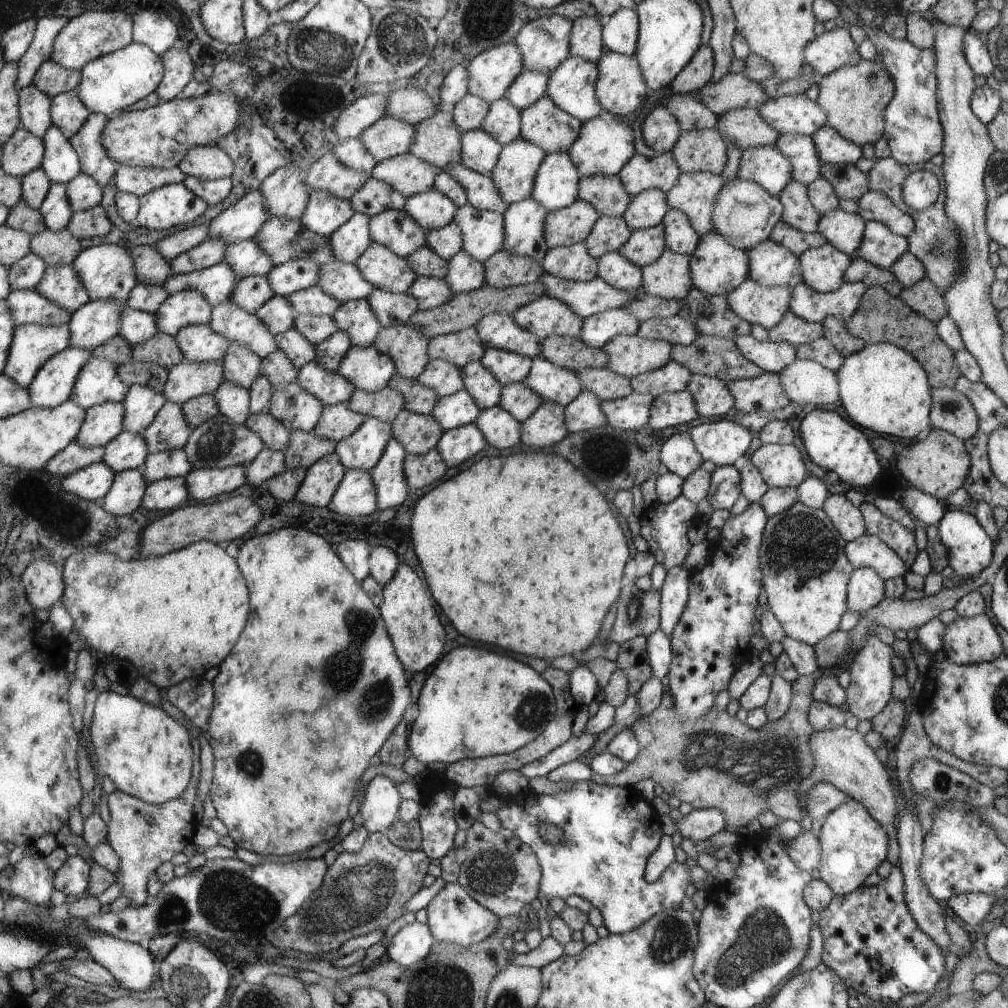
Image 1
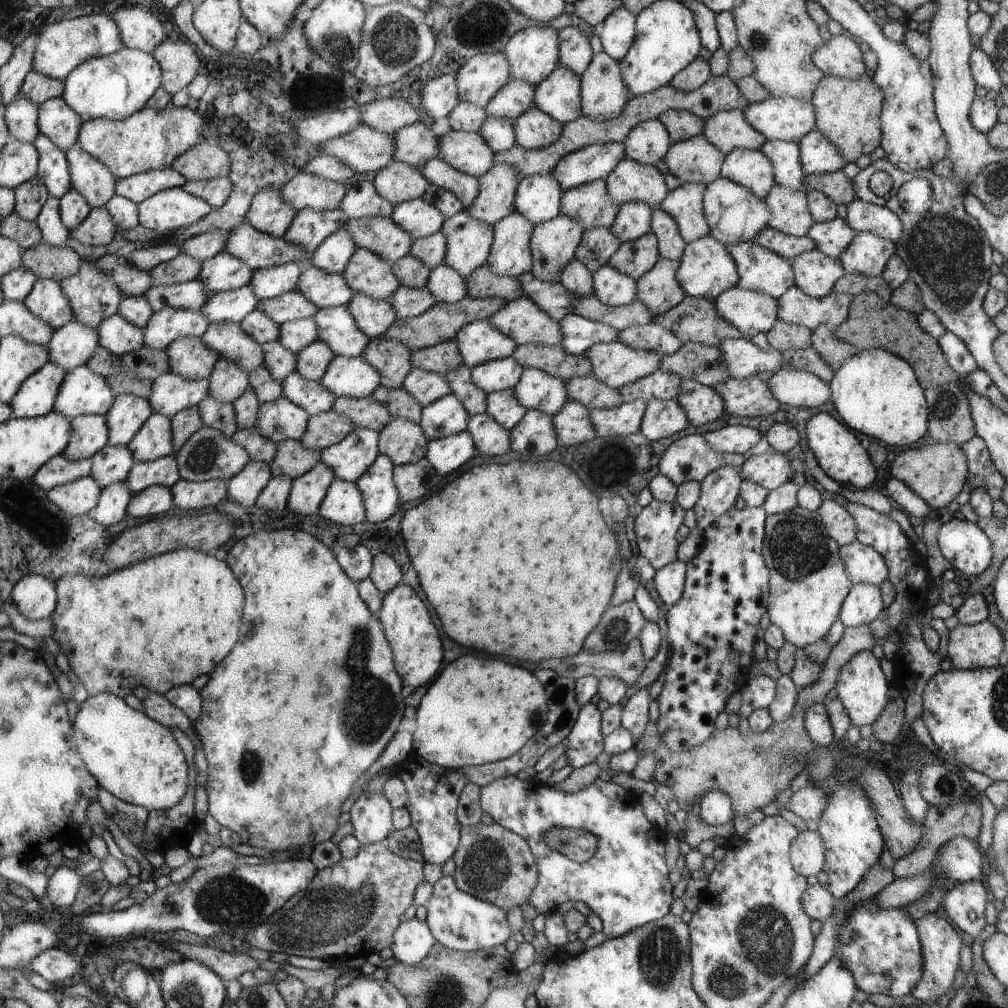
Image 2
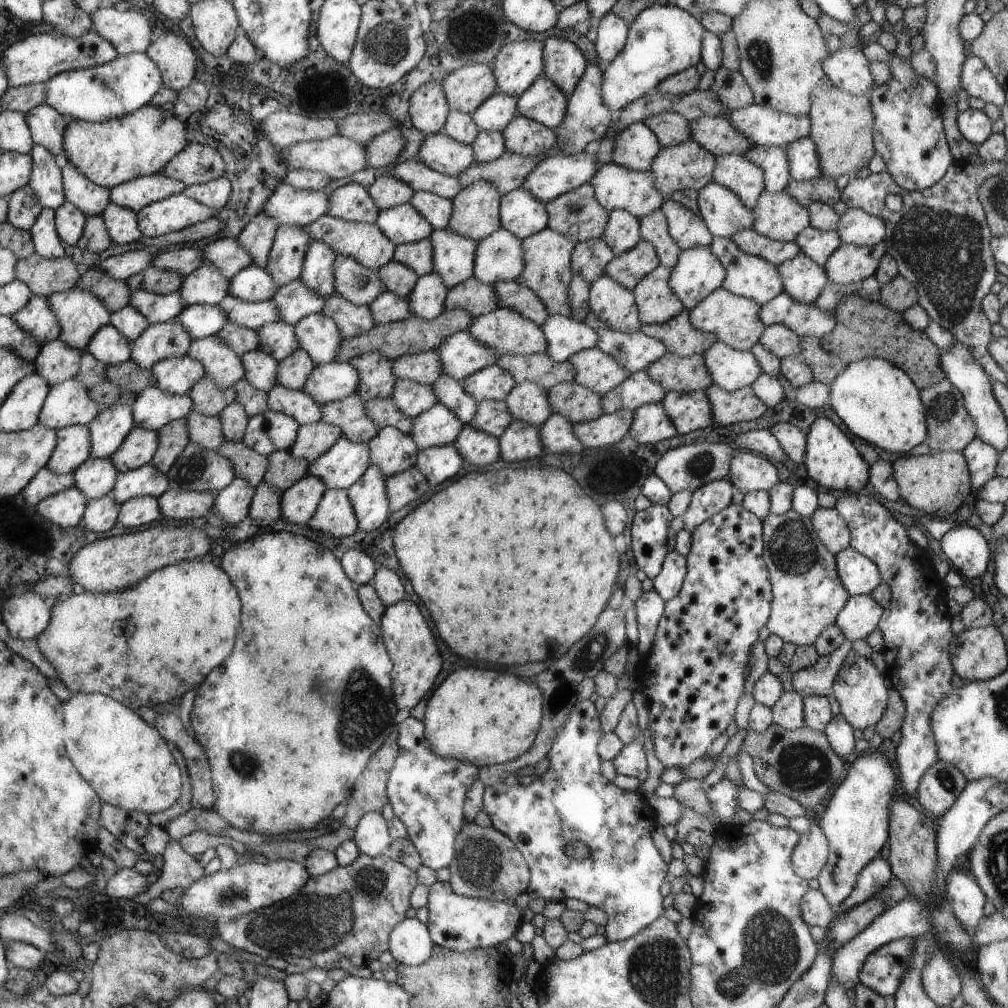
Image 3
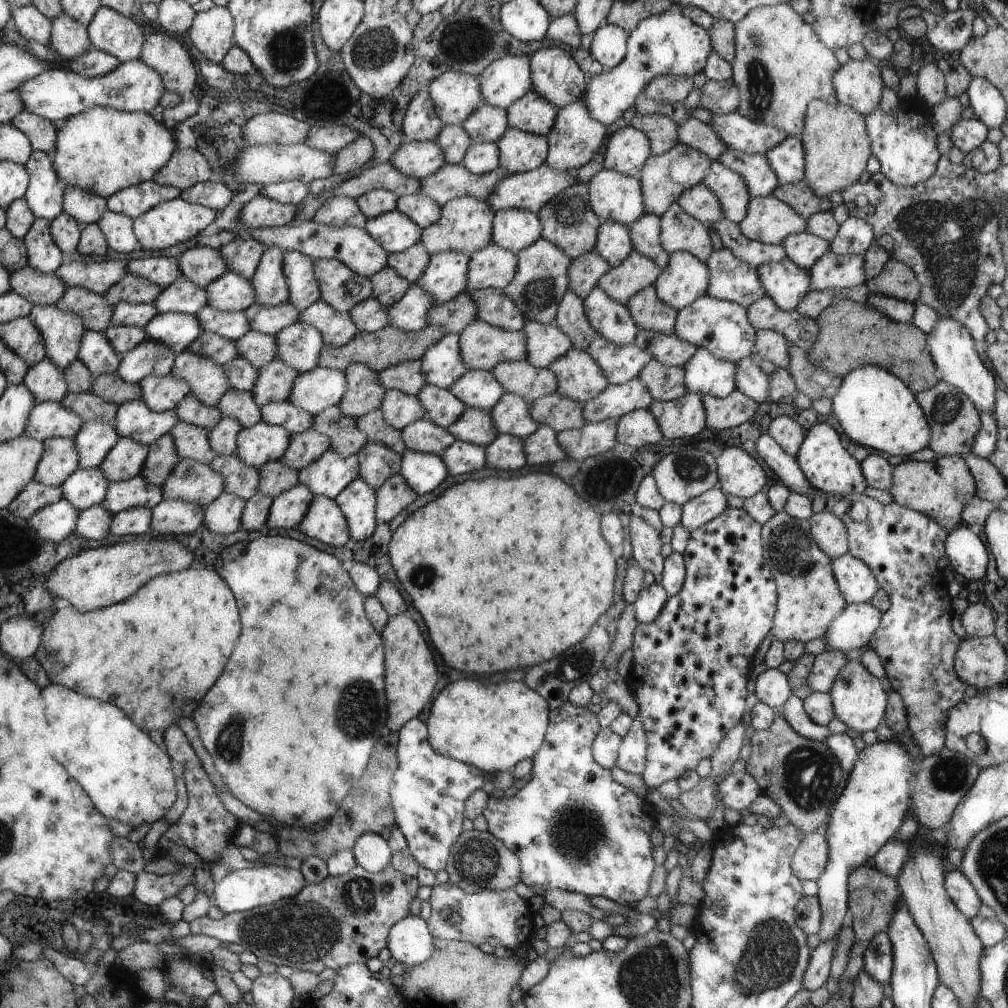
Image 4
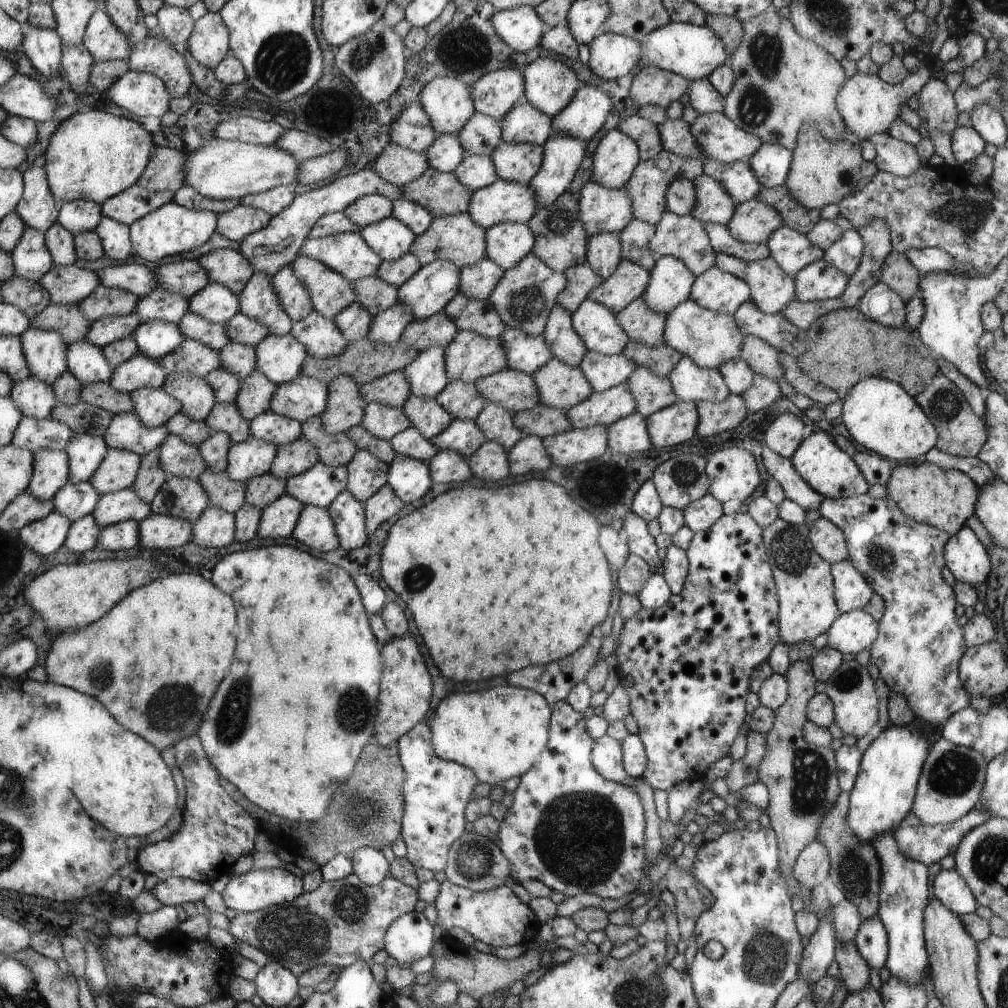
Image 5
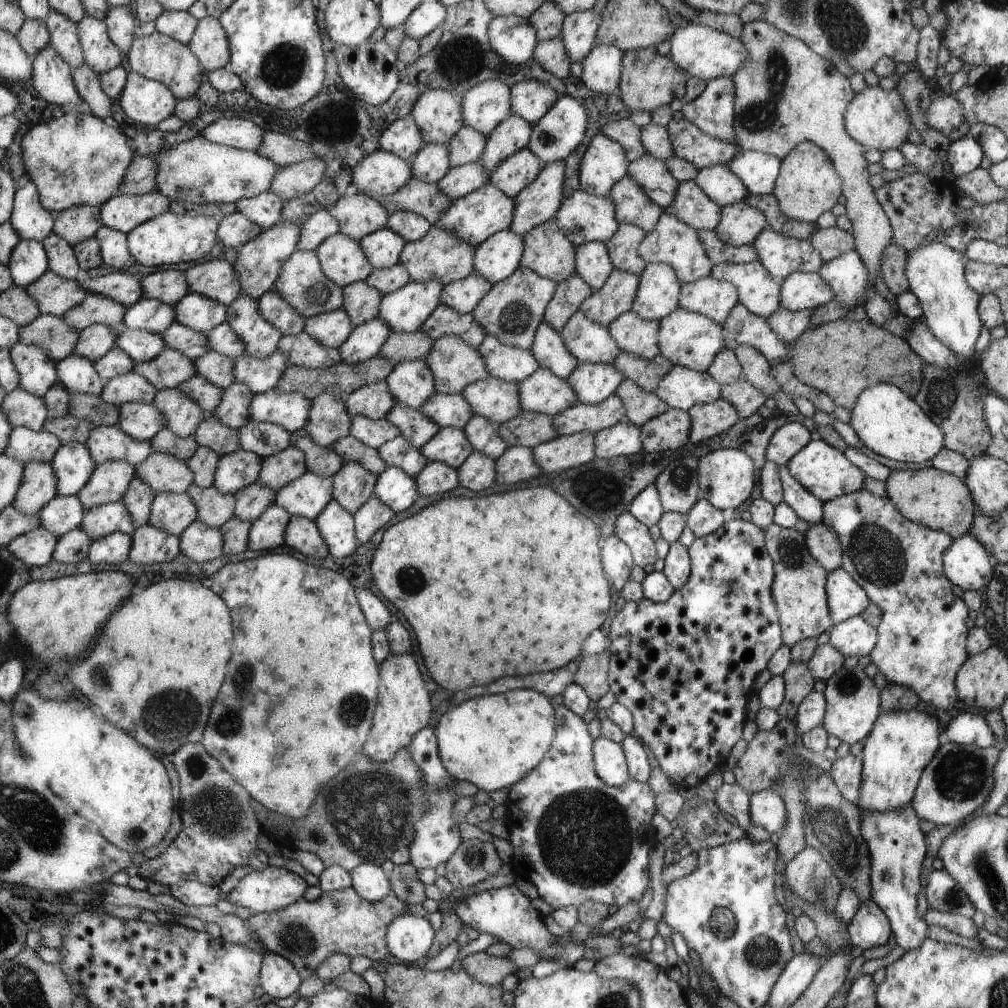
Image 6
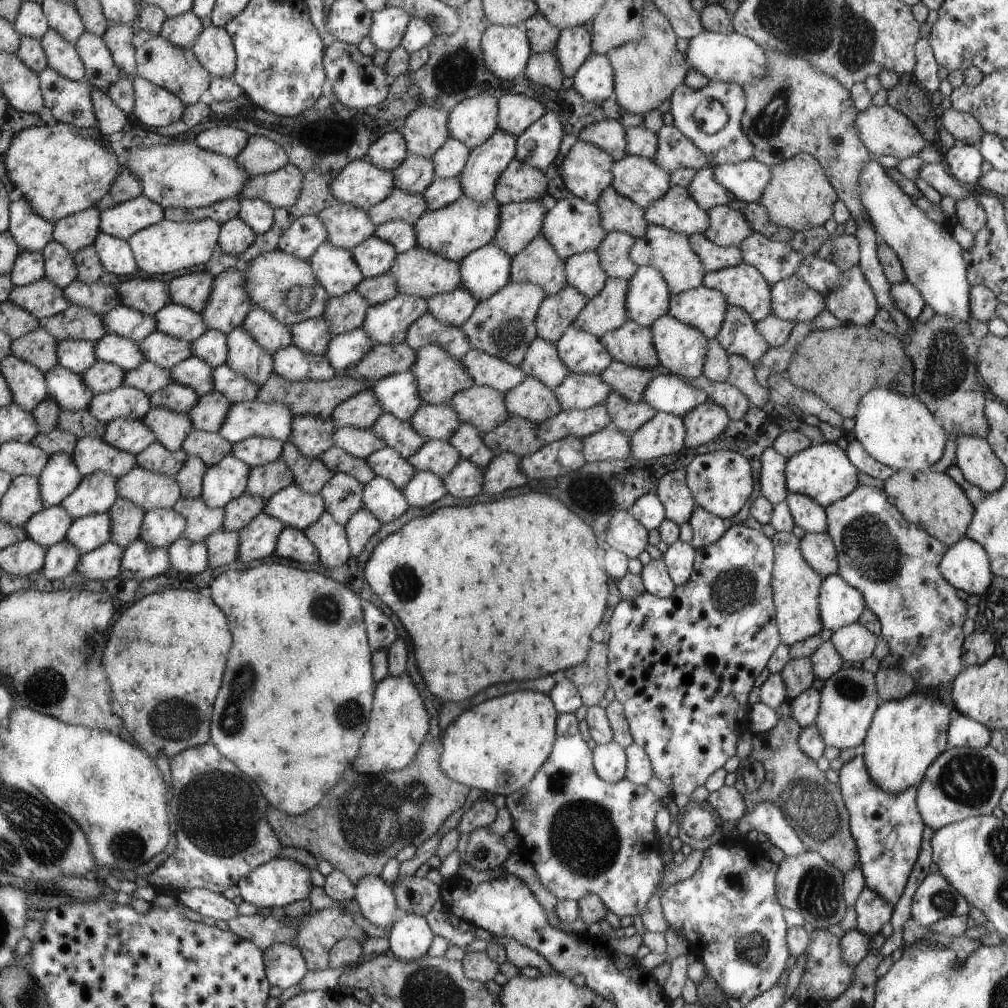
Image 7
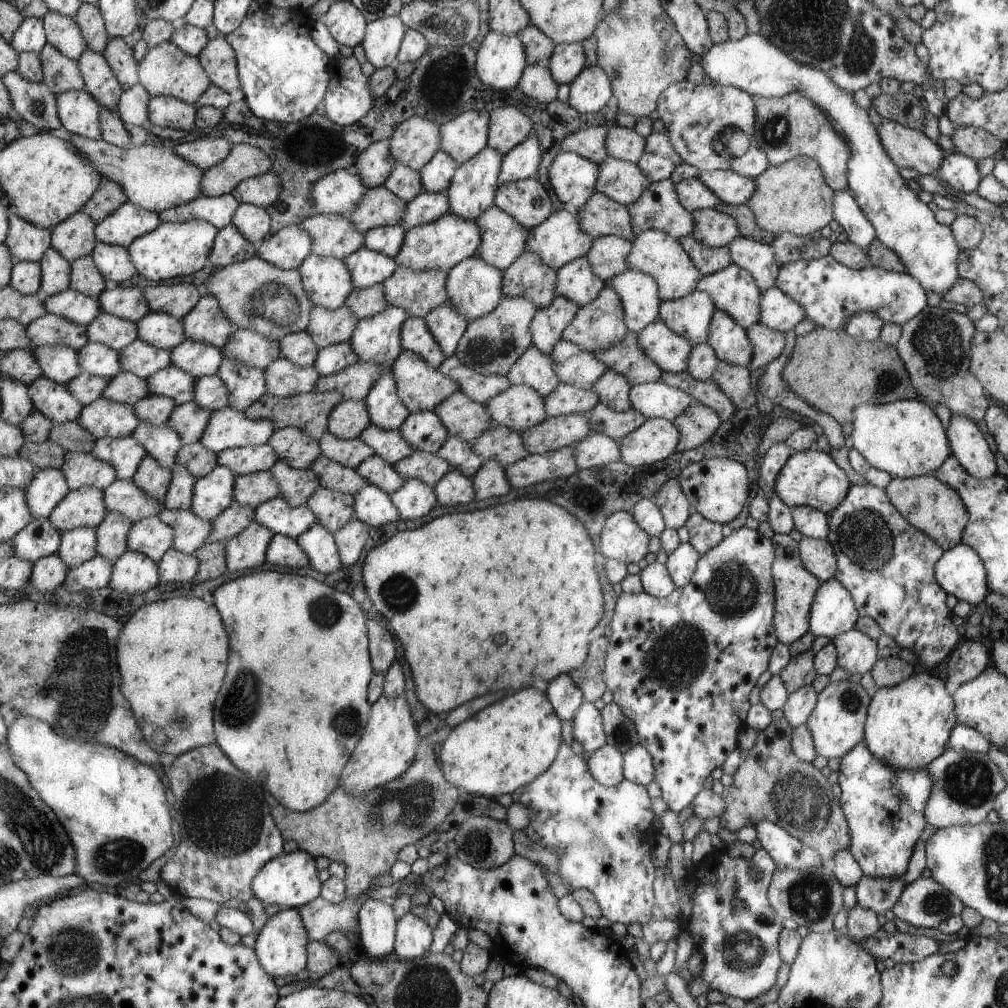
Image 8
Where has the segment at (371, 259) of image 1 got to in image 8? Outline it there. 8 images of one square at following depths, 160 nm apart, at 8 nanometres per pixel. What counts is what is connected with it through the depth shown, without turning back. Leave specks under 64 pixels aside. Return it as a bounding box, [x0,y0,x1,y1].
[201,255,315,342]

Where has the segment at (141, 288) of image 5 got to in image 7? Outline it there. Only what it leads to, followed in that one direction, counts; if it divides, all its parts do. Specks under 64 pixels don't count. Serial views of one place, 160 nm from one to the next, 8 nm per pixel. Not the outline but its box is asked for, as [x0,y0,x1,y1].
[63,278,121,317]

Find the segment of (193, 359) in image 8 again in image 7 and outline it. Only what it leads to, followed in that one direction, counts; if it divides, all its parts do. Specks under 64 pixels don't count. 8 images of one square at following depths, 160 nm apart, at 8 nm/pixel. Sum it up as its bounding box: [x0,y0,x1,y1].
[191,329,228,369]

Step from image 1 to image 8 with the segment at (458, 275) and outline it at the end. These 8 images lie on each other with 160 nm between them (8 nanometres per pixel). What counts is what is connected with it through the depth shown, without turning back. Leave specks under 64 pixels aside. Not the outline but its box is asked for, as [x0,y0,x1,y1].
[314,342,358,377]

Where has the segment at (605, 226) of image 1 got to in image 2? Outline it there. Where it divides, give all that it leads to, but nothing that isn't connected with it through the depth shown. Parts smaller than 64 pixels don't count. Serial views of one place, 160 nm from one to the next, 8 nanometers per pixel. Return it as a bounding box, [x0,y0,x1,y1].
[575,227,621,274]

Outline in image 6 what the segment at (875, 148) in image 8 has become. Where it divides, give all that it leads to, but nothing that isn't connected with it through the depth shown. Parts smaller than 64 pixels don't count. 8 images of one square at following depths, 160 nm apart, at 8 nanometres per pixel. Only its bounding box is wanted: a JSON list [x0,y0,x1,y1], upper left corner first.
[669,22,983,360]

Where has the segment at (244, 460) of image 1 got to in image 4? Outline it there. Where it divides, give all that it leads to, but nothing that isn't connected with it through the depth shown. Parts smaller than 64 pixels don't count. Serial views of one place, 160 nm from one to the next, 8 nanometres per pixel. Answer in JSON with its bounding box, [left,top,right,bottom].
[163,459,223,508]

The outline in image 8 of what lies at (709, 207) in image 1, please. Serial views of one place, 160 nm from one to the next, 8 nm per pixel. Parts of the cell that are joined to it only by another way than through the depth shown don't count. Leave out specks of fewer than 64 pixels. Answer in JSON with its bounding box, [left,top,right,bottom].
[627,229,702,302]

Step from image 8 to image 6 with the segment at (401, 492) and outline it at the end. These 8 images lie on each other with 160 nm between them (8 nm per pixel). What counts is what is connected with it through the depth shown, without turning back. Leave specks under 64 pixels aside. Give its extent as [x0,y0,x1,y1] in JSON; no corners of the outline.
[414,461,460,496]

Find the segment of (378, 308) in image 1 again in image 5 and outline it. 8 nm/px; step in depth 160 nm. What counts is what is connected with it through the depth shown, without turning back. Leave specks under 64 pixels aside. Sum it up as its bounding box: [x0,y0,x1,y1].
[291,310,348,359]

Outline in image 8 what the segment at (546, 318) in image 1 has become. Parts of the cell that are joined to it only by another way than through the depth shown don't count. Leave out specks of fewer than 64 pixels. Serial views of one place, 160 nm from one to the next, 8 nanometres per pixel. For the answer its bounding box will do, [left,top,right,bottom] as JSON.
[391,351,459,414]

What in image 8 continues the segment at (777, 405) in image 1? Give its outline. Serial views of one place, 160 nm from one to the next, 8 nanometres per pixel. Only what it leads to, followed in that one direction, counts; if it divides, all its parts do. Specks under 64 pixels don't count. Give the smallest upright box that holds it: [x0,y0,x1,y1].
[673,401,722,451]

